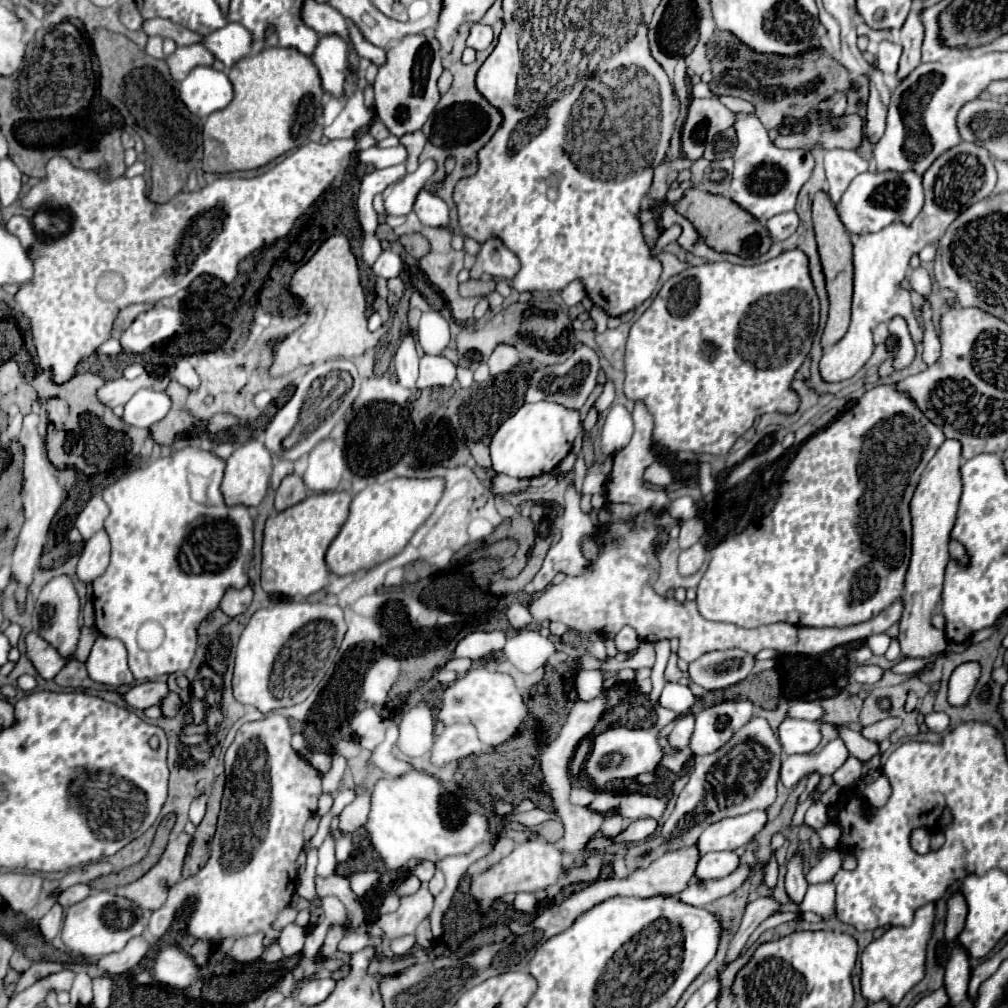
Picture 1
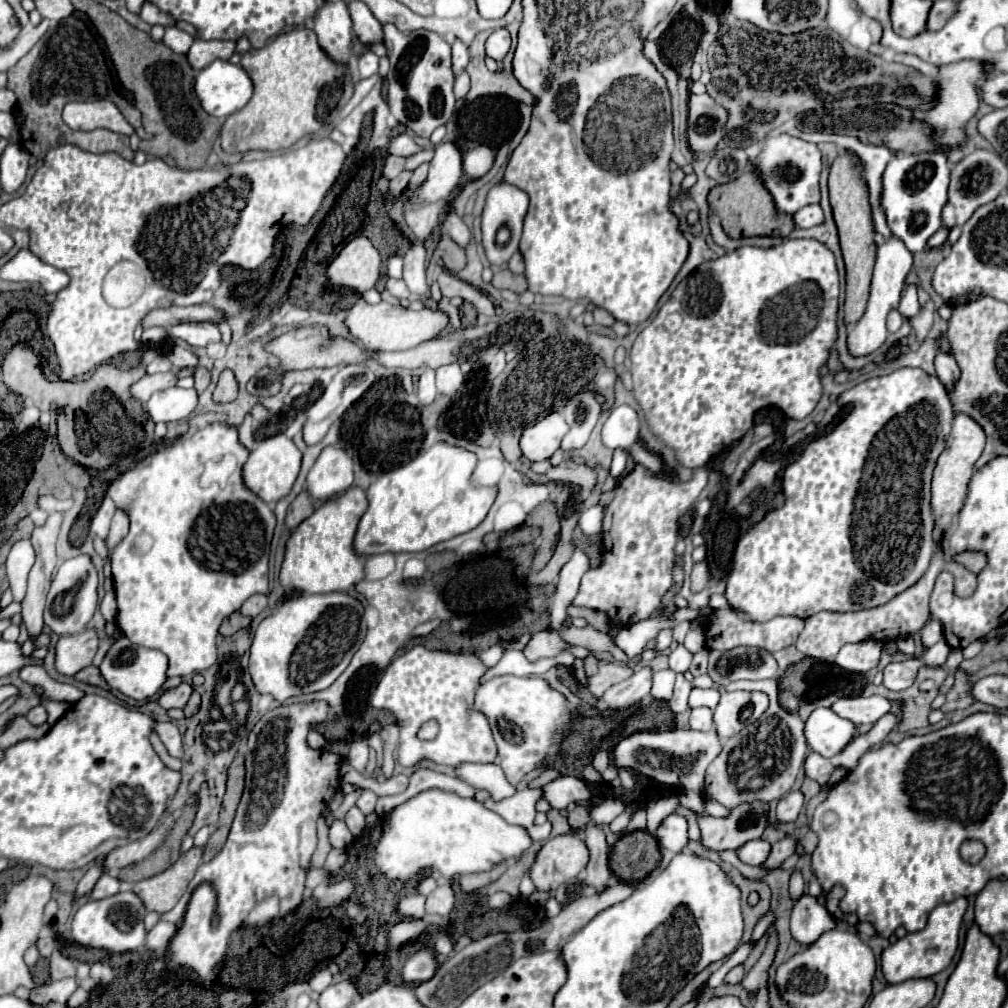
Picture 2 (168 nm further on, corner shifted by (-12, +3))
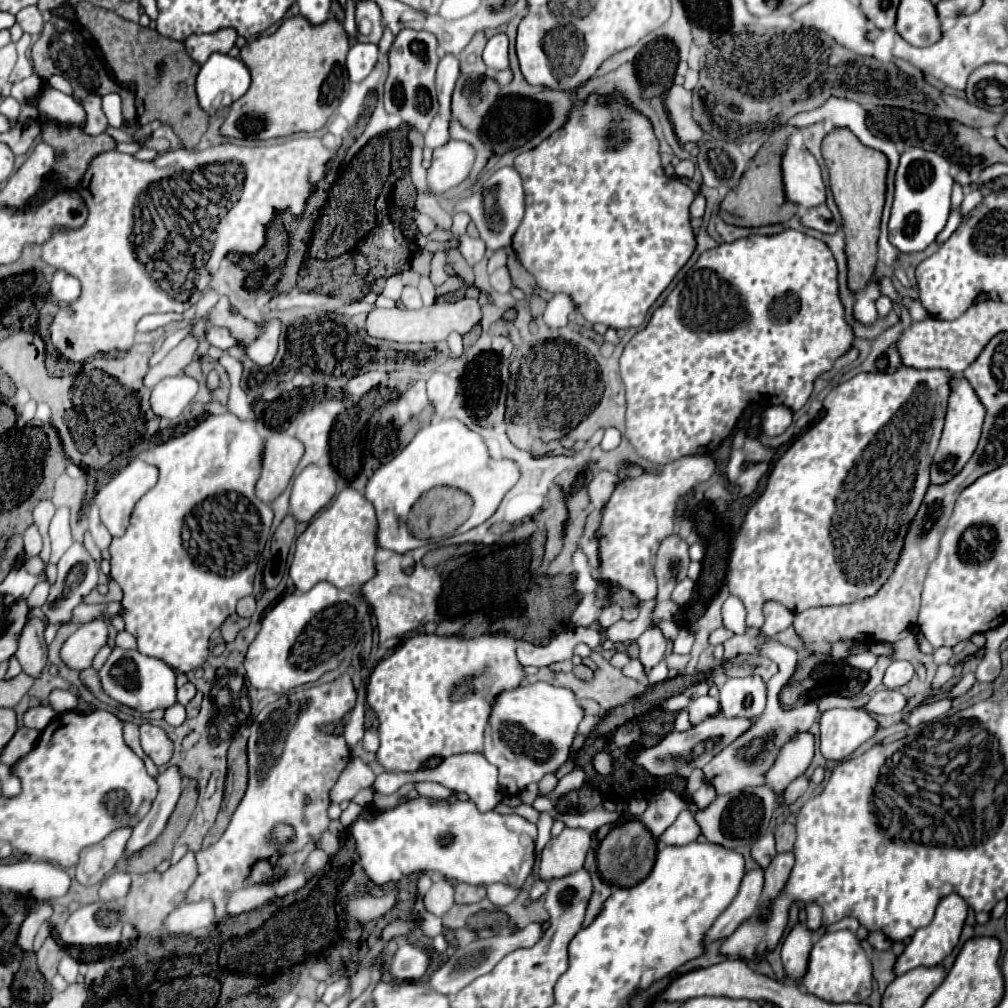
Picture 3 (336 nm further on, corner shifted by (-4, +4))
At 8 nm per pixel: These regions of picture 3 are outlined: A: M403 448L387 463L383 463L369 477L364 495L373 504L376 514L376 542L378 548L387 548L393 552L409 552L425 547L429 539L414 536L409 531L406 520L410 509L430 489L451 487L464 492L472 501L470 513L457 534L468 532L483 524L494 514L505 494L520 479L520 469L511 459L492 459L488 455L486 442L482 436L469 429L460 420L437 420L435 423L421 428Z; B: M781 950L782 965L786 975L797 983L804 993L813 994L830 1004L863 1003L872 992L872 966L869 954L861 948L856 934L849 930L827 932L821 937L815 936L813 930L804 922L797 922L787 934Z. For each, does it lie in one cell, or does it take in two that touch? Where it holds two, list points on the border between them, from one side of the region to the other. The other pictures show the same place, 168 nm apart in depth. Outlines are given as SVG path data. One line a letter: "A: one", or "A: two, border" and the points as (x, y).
A: one
B: two, border (815, 937), (808, 953), (804, 972), (796, 982)

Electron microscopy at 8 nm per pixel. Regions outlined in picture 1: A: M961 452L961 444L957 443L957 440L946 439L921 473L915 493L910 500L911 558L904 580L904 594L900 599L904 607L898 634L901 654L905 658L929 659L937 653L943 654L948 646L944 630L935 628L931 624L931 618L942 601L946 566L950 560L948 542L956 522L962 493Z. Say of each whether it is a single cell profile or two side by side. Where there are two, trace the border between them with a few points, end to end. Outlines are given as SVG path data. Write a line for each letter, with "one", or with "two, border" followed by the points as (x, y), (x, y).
A: one

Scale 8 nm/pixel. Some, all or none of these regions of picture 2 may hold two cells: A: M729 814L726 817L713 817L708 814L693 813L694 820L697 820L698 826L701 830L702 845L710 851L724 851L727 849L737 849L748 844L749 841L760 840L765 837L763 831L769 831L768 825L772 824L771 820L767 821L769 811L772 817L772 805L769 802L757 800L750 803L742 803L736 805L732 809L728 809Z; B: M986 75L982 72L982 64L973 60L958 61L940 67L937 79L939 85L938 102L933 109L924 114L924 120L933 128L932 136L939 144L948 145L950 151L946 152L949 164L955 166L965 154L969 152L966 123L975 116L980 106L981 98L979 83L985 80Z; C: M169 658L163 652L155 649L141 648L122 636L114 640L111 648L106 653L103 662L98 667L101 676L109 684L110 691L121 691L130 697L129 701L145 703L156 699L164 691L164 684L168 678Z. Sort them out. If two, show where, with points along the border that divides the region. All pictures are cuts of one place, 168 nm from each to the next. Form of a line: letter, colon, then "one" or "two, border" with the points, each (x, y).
A: one
B: one
C: one

